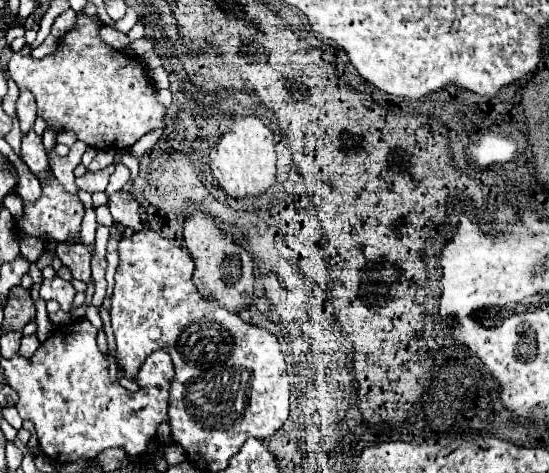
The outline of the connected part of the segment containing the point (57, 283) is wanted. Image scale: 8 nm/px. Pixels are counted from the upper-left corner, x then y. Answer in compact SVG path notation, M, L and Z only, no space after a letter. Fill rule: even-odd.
M54 276L52 280L44 280L42 286L40 286L40 296L42 296L44 300L58 300L60 306L62 306L62 310L64 310L66 314L72 312L74 294L76 294L76 290L74 290L72 282L62 280L60 276Z

